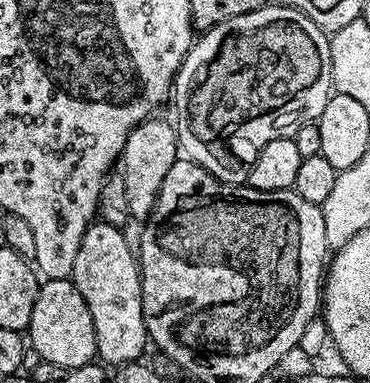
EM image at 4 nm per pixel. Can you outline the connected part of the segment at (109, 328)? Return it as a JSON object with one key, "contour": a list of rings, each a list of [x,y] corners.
{"contour":[[[94,222],[78,246],[78,258],[74,258],[71,281],[82,294],[94,322],[96,355],[105,365],[134,364],[141,359],[144,347],[149,347],[148,331],[142,314],[142,286],[138,256],[128,245],[125,233],[103,222]]]}

